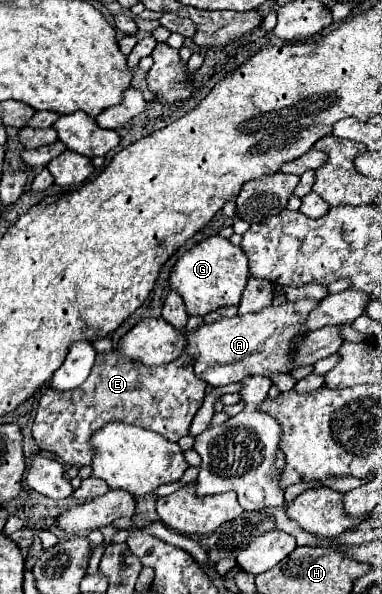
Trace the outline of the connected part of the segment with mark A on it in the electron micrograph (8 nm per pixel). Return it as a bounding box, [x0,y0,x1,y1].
[182,299,316,387]

